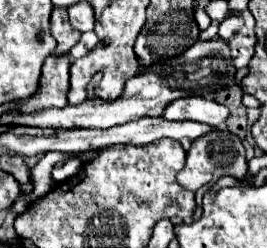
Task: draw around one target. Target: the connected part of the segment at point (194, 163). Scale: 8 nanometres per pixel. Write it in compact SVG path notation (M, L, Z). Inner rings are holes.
M213 130L201 138L197 138L189 152L187 152L187 164L185 168L177 174L177 182L187 188L187 190L199 190L203 186L209 186L217 182L221 176L233 176L233 178L245 178L247 174L247 160L245 160L245 148L237 136L231 132L221 132Z

